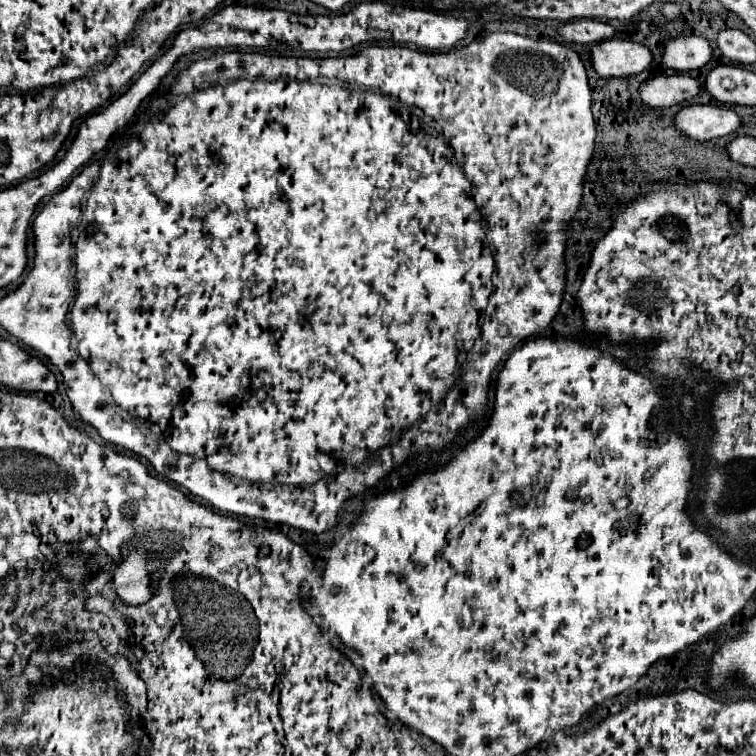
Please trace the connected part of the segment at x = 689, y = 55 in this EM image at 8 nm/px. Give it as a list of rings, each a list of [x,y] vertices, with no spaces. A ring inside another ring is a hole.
[[[679,36],[663,44],[663,68],[675,72],[699,70],[713,58],[711,44],[703,36]]]

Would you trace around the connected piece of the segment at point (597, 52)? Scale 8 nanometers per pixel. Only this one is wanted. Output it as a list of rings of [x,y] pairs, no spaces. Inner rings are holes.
[[[611,38],[591,48],[591,66],[603,78],[625,78],[643,72],[651,66],[653,54],[647,46],[631,40]]]

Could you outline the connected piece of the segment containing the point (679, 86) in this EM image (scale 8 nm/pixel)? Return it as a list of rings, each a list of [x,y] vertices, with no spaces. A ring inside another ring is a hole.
[[[657,74],[639,86],[639,96],[649,108],[669,108],[699,94],[699,82],[687,74]]]

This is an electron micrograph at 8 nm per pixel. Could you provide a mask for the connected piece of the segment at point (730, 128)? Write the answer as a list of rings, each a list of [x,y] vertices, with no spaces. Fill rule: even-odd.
[[[687,104],[673,118],[677,132],[699,142],[727,136],[735,132],[739,124],[741,120],[731,108],[717,104]]]

